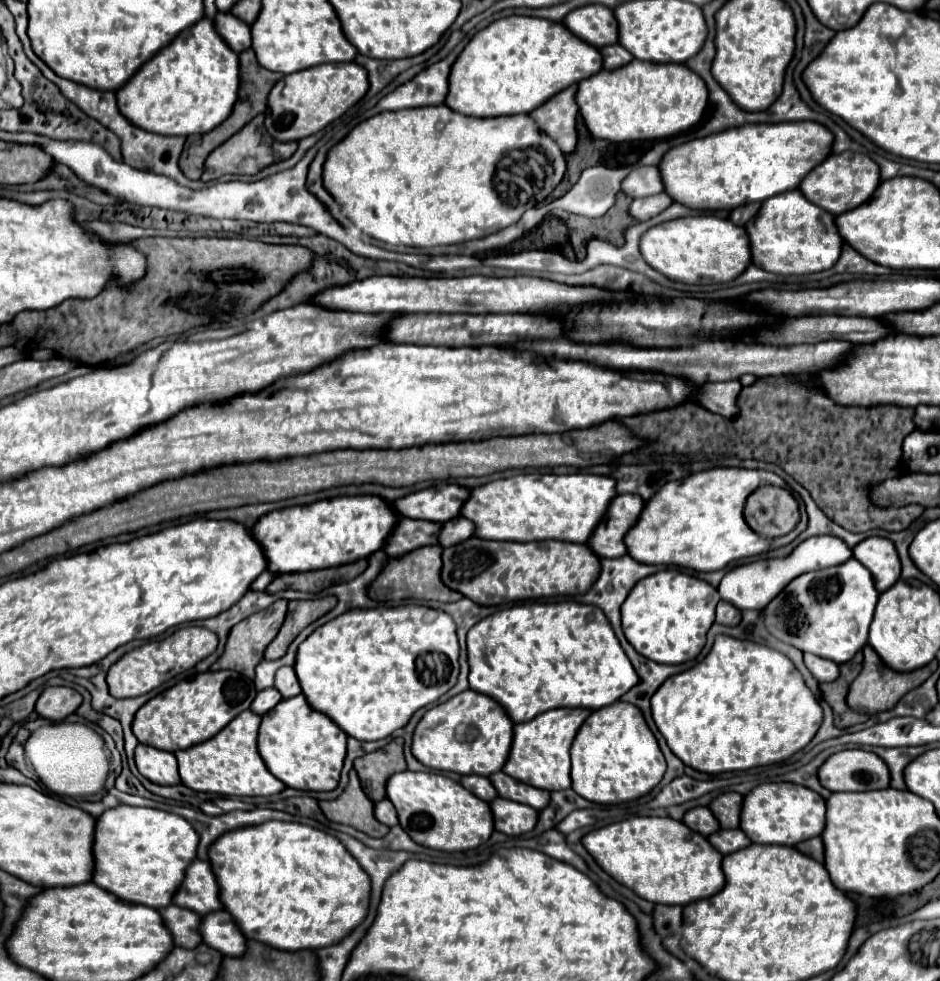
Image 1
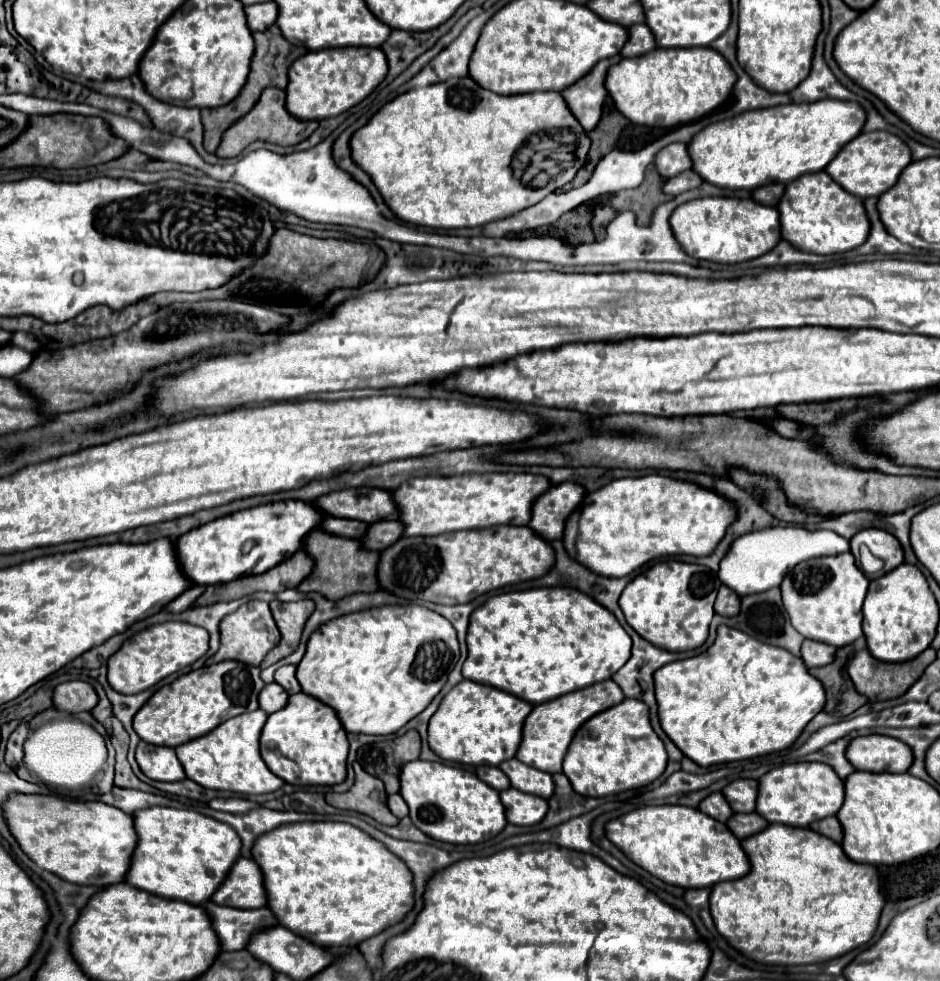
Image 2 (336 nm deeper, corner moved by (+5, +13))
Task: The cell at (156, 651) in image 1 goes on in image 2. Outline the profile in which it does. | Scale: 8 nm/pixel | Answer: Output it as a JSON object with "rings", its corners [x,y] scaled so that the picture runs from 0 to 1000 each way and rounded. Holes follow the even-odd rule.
{"rings":[[[174,634],[160,638],[140,650],[136,650],[130,661],[115,673],[115,695],[121,703],[130,707],[147,707],[172,691],[196,683],[221,663],[221,644],[213,638],[200,634]]]}

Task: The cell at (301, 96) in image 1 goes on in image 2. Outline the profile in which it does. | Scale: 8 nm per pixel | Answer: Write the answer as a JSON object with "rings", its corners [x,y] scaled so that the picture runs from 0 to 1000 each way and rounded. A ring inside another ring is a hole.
{"rings":[[[347,49],[319,57],[306,71],[304,112],[317,122],[345,122],[385,104],[411,77],[413,63],[404,49]]]}

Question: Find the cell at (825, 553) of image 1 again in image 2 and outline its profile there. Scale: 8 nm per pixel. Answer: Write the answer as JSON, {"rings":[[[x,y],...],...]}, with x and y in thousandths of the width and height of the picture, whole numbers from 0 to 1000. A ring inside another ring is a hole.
{"rings":[[[826,536],[813,538],[798,544],[791,544],[779,552],[779,559],[766,573],[764,589],[770,597],[779,599],[785,608],[796,608],[804,603],[813,603],[830,597],[832,589],[838,585],[843,577],[855,573],[860,569],[885,567],[902,563],[904,555],[900,548],[889,546],[885,540],[857,540],[851,536]]]}

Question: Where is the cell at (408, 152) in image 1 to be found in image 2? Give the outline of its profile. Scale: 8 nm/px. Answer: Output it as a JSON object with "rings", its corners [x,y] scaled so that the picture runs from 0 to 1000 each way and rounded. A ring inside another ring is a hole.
{"rings":[[[481,80],[468,86],[460,86],[460,88],[451,88],[451,90],[443,90],[436,94],[430,94],[428,98],[423,98],[421,102],[413,104],[411,108],[406,108],[389,128],[385,128],[383,133],[377,135],[374,143],[372,143],[372,155],[374,155],[374,163],[394,177],[396,186],[400,188],[402,196],[406,198],[411,210],[430,226],[436,228],[445,228],[445,230],[455,230],[455,232],[504,232],[504,230],[515,230],[519,226],[545,220],[547,216],[553,216],[562,210],[568,210],[570,206],[574,206],[581,198],[598,192],[602,186],[606,186],[613,175],[621,169],[623,165],[623,157],[628,151],[628,141],[623,139],[621,130],[617,130],[617,124],[613,124],[613,120],[606,116],[600,100],[591,94],[568,94],[568,96],[551,96],[551,98],[532,98],[532,96],[523,96],[515,90],[509,90],[509,86],[502,80]]]}

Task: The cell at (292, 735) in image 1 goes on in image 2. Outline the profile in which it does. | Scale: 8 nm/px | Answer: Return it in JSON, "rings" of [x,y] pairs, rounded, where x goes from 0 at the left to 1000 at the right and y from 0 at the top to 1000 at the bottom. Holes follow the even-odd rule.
{"rings":[[[323,705],[311,707],[302,724],[285,730],[277,750],[277,767],[283,781],[306,799],[353,801],[368,793],[368,744],[353,722]]]}

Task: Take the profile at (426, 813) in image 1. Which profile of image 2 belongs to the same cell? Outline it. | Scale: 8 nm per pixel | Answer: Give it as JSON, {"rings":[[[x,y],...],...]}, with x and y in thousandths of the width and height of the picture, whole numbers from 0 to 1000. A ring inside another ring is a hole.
{"rings":[[[440,775],[426,787],[426,811],[436,824],[436,836],[445,846],[462,856],[479,860],[515,858],[538,842],[536,822],[526,803],[509,795],[506,789],[470,777]]]}

